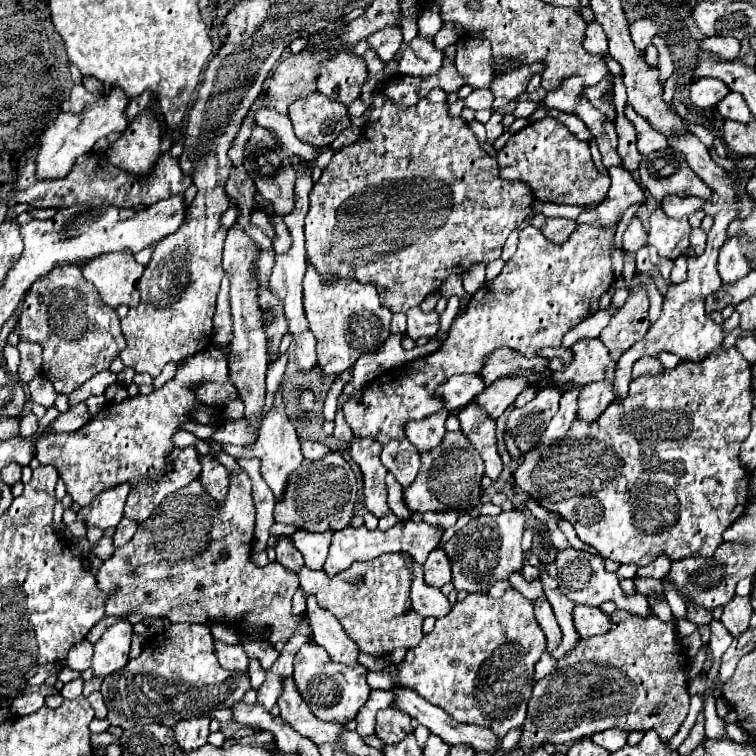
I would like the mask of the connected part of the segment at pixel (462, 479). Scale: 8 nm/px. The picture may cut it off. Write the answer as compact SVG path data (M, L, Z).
M462 430L446 432L442 444L432 452L422 452L420 458L422 466L416 480L408 488L404 488L404 502L412 512L420 514L428 510L464 512L474 506L474 500L480 494L480 478L484 474L484 462Z

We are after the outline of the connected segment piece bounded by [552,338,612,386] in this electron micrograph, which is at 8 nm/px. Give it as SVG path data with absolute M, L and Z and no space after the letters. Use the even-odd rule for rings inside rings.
M584 338L578 340L572 346L574 352L574 360L572 364L560 372L560 376L552 376L552 380L556 384L576 384L576 386L584 386L592 380L600 380L600 376L604 376L604 368L612 362L606 346L600 342L600 338Z

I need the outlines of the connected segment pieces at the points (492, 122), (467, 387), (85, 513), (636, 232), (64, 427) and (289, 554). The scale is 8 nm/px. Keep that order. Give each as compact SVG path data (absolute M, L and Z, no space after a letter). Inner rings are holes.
M492 114L492 118L486 122L486 134L488 134L488 142L492 144L496 140L496 134L502 134L502 116L500 114Z
M464 374L462 376L450 376L442 386L438 386L436 398L444 404L444 408L454 410L454 408L462 408L472 398L482 394L484 388L486 386L480 380L480 376L464 376Z
M118 484L116 488L110 488L96 496L96 500L78 510L78 520L90 526L100 526L102 530L116 526L124 516L124 504L128 496L128 484Z
M632 218L628 230L624 232L624 250L638 252L642 246L646 246L646 230L638 218Z
M80 402L78 406L72 406L68 412L60 414L50 426L48 430L56 430L56 432L72 432L72 430L80 430L88 420L90 420L90 412L86 408L84 402Z
M280 536L280 542L276 544L276 562L280 562L286 570L300 574L304 560L300 556L300 552L296 552L296 548L292 548L292 542L288 540L288 536Z

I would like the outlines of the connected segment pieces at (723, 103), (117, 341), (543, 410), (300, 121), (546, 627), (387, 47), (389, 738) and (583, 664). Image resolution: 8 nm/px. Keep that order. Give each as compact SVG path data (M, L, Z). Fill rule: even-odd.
M728 92L718 104L716 104L716 110L720 112L722 118L726 120L738 120L738 122L752 122L754 116L746 104L746 100L738 94L738 92Z
M78 264L58 266L52 270L52 276L48 276L48 280L38 280L32 286L32 292L28 292L28 296L24 298L24 304L22 304L18 334L22 340L38 342L44 348L42 374L54 384L54 390L58 394L70 394L76 388L80 388L94 374L108 370L112 360L118 358L118 354L126 346L116 310L102 304L100 296L96 296L96 288L92 288L92 284L88 284L88 280L84 280L84 276L80 276Z
M540 388L530 404L520 410L508 412L506 426L514 434L514 440L522 454L532 450L540 442L550 420L558 412L560 398L562 394L556 388Z
M312 92L290 104L288 116L296 136L310 146L330 146L334 138L348 128L348 108L320 92ZM326 118L336 118L332 134L326 134Z
M538 598L534 602L534 616L542 628L542 632L546 634L548 640L548 652L552 652L556 648L556 644L560 642L560 626L556 622L556 616L552 612L552 606L548 604L546 598Z
M386 26L382 30L376 30L372 36L368 36L368 42L378 52L380 60L388 62L396 56L396 52L402 44L402 30L400 30L400 26Z
M386 708L378 712L376 734L384 744L398 744L412 732L414 728L410 726L410 716L406 712L398 708Z
M616 610L610 616L610 630L600 636L578 640L578 644L558 660L556 668L538 680L532 688L532 698L528 702L528 716L524 722L524 732L518 744L558 744L558 742L576 742L580 738L592 736L602 730L618 728L624 732L634 730L654 730L660 740L668 742L680 730L682 722L688 716L690 696L688 696L688 670L686 656L680 656L682 646L676 640L674 622L662 622L656 614L648 618L634 616L624 610Z

